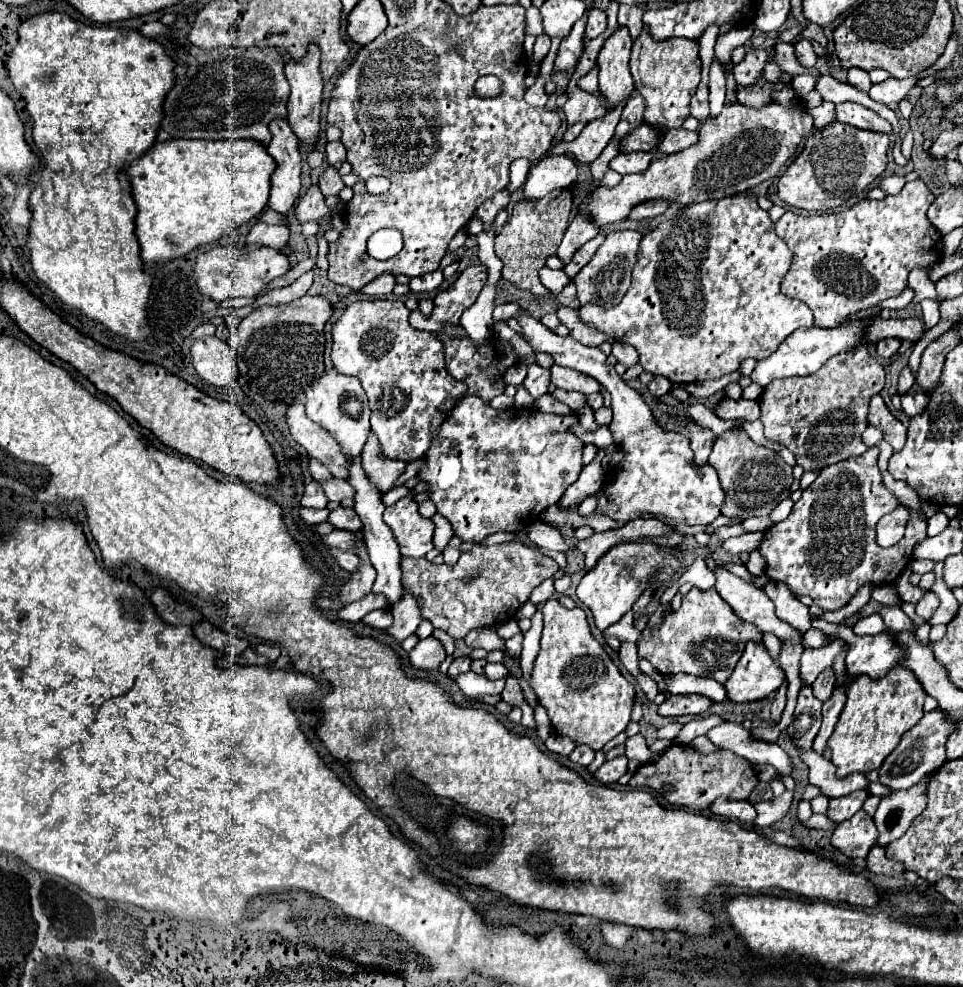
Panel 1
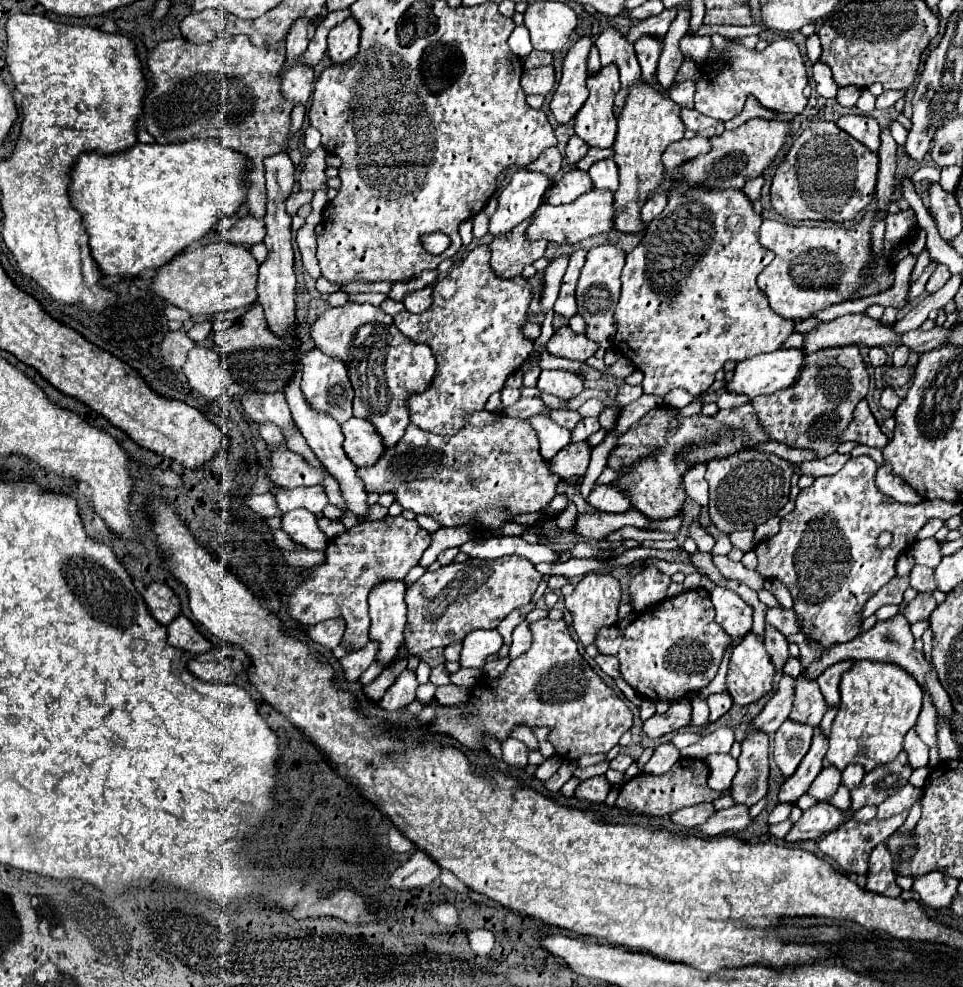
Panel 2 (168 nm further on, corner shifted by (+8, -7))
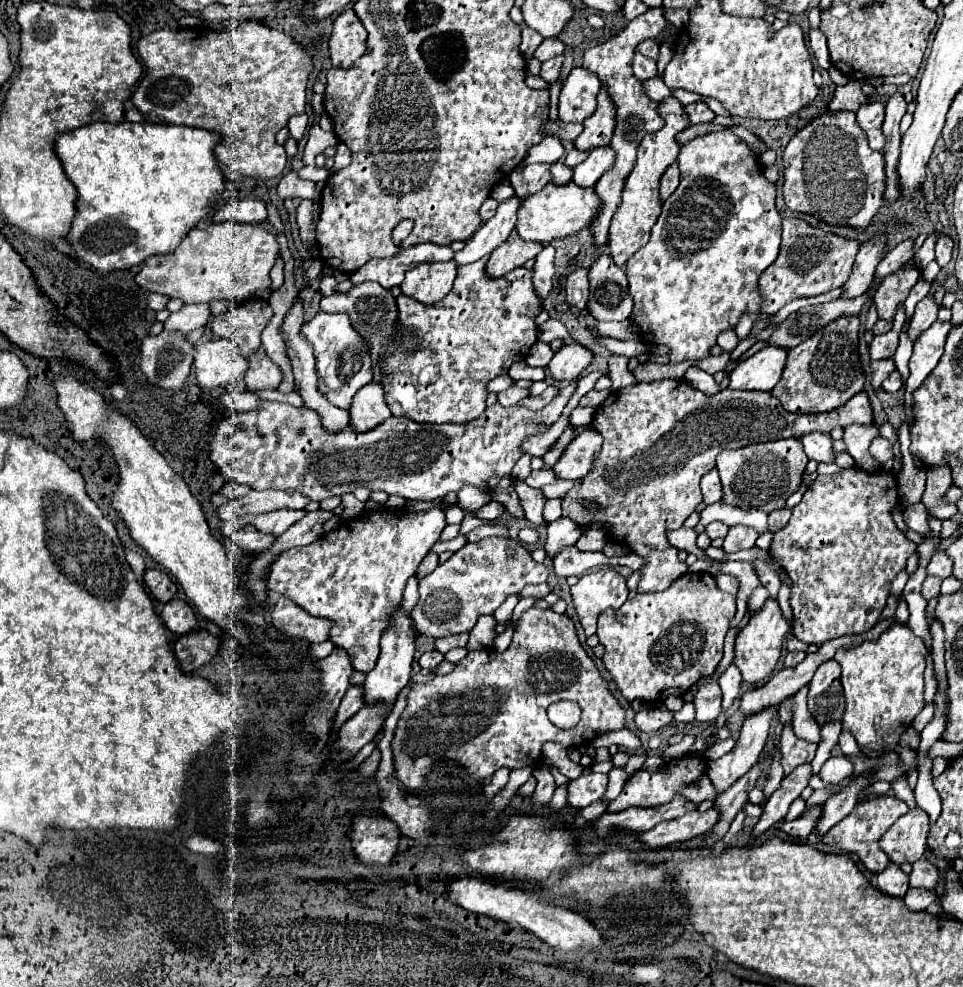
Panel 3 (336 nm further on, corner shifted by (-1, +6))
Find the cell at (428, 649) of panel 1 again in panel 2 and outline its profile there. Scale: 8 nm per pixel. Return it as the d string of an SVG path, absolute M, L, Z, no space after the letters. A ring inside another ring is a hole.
M403 670L401 676L393 682L393 686L381 696L379 708L385 708L385 710L401 710L401 708L409 706L415 700L417 686L419 684L415 680L415 672Z

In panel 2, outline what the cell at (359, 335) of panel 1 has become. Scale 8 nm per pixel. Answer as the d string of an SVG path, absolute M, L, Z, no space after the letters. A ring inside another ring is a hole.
M345 304L325 310L311 324L311 336L321 352L345 362L355 390L355 416L373 422L387 448L395 446L409 426L409 396L413 392L423 392L433 380L435 356L431 348L405 338L393 318L371 304Z

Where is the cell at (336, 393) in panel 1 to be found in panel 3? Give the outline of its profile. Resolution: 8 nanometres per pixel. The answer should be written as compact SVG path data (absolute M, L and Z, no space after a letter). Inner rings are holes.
M318 313L312 321L304 323L302 335L312 343L318 371L318 387L326 391L330 403L348 409L356 391L360 391L366 383L370 383L370 355L362 337L352 329L350 319L342 313Z

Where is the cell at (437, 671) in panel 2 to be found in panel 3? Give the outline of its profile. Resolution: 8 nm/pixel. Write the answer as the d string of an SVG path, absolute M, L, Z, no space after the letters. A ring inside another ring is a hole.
M430 651L430 653L424 653L424 655L418 659L420 667L430 669L430 671L434 671L434 669L436 669L442 661L444 661L444 655L442 655L440 651Z

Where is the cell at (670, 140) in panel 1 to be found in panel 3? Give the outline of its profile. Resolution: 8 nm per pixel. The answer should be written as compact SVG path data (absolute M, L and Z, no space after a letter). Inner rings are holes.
M730 129L712 131L684 143L678 155L678 169L680 185L670 199L664 201L650 241L626 263L628 287L634 299L630 321L646 343L670 349L670 365L710 357L722 331L736 329L740 319L748 313L762 313L758 279L778 257L782 221L774 207L776 185L766 181L758 159L750 155L748 145Z

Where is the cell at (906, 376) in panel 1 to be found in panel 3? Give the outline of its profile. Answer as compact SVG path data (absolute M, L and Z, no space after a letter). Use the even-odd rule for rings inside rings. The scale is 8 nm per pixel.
M924 297L924 299L916 305L914 317L912 317L910 327L908 327L908 337L912 339L912 343L936 321L938 309L940 309L940 307L934 303L932 297Z

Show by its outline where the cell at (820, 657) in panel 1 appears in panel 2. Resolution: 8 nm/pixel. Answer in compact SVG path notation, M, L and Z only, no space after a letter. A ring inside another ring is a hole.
M783 676L781 682L779 682L779 690L763 706L763 710L747 724L747 732L761 730L765 734L775 734L777 728L789 716L789 708L793 704L793 694L795 694L795 678Z

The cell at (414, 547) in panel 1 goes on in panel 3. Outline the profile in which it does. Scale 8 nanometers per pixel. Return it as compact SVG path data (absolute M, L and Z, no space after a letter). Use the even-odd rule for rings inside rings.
M434 507L420 513L394 511L386 517L386 509L366 511L360 517L342 521L332 533L322 535L310 545L292 547L280 555L278 561L270 567L268 589L292 599L304 611L314 617L326 617L334 621L334 629L330 631L330 641L338 647L344 647L354 655L356 671L370 671L376 665L380 653L380 633L386 627L386 615L394 603L400 603L404 585L408 577L412 577L424 559L424 555L432 549L432 545L440 539L442 529L446 527L444 511Z

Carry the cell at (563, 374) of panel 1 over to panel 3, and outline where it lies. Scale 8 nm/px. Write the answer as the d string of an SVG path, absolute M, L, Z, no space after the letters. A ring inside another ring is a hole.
M564 345L548 363L550 375L560 383L576 381L590 365L594 353L582 345Z

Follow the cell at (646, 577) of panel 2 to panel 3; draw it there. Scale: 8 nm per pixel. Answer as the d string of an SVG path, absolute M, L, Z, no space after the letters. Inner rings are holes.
M662 379L652 383L636 383L630 389L612 391L606 403L598 407L592 427L602 433L604 445L602 453L582 485L572 487L568 495L562 499L562 515L570 517L578 525L590 525L594 521L602 521L610 529L612 541L620 541L622 545L630 545L636 555L640 555L646 563L642 567L638 593L652 593L668 589L682 573L686 573L686 563L678 561L678 549L672 547L666 539L666 529L678 529L686 521L686 517L696 509L702 501L700 493L700 477L714 467L716 455L724 449L738 449L750 443L776 441L788 437L802 437L808 433L830 433L834 427L848 425L874 425L874 411L868 401L866 391L854 395L850 403L838 407L838 411L830 411L830 415L794 415L782 411L778 399L774 399L768 391L734 391L724 389L716 395L704 395L692 387L686 387L684 379ZM586 501L594 501L602 507L596 515L584 507Z

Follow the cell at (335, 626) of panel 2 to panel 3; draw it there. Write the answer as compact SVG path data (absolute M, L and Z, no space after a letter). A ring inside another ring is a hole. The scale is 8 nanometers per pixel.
M280 597L272 611L272 623L276 629L286 633L292 639L306 639L310 643L322 643L330 637L334 621L312 617L294 601Z

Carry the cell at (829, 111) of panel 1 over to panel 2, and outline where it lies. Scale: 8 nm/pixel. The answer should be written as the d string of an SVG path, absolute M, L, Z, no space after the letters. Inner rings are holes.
M749 98L749 100L747 100L747 104L745 104L745 108L743 108L743 112L741 112L737 118L733 118L733 120L725 122L725 130L733 130L733 128L741 126L743 122L747 122L749 118L771 119L771 116L776 116L778 114L778 112L773 112L773 110L761 108L761 106L757 104L757 100L755 100L755 98Z

